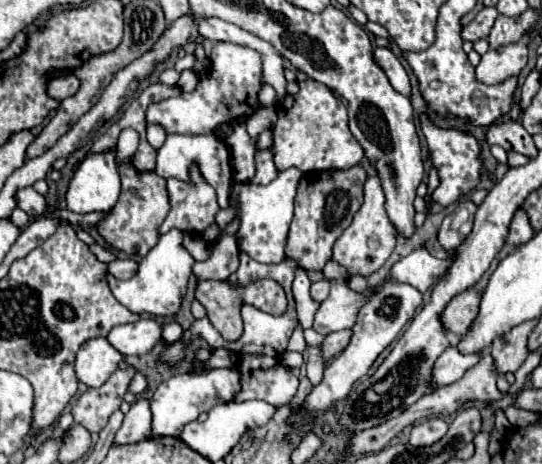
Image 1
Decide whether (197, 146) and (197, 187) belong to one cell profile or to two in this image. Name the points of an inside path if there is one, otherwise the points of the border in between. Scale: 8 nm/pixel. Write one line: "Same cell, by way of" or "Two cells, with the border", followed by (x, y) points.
Two cells, with the border (166, 179), (174, 178), (188, 182), (189, 168), (193, 164), (197, 164), (202, 177), (216, 190), (219, 204), (222, 207)

